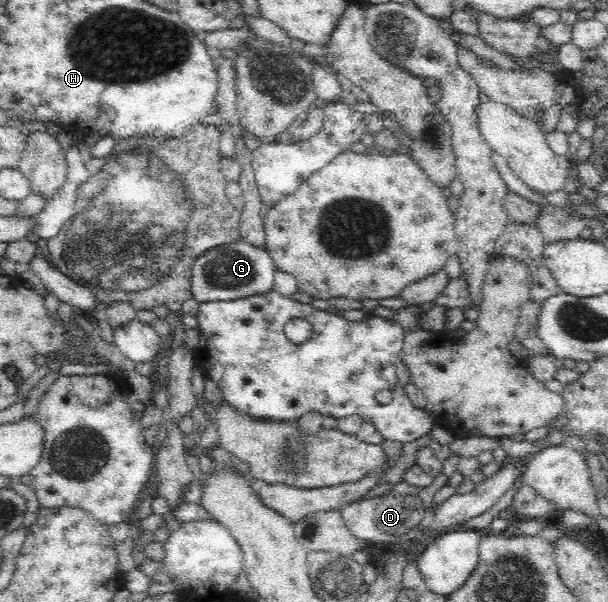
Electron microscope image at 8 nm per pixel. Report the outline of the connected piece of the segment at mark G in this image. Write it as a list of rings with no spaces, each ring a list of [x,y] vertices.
[[[243,237],[232,243],[210,247],[196,257],[191,270],[191,293],[199,303],[229,301],[254,296],[272,290],[277,270],[265,248],[250,245]]]

